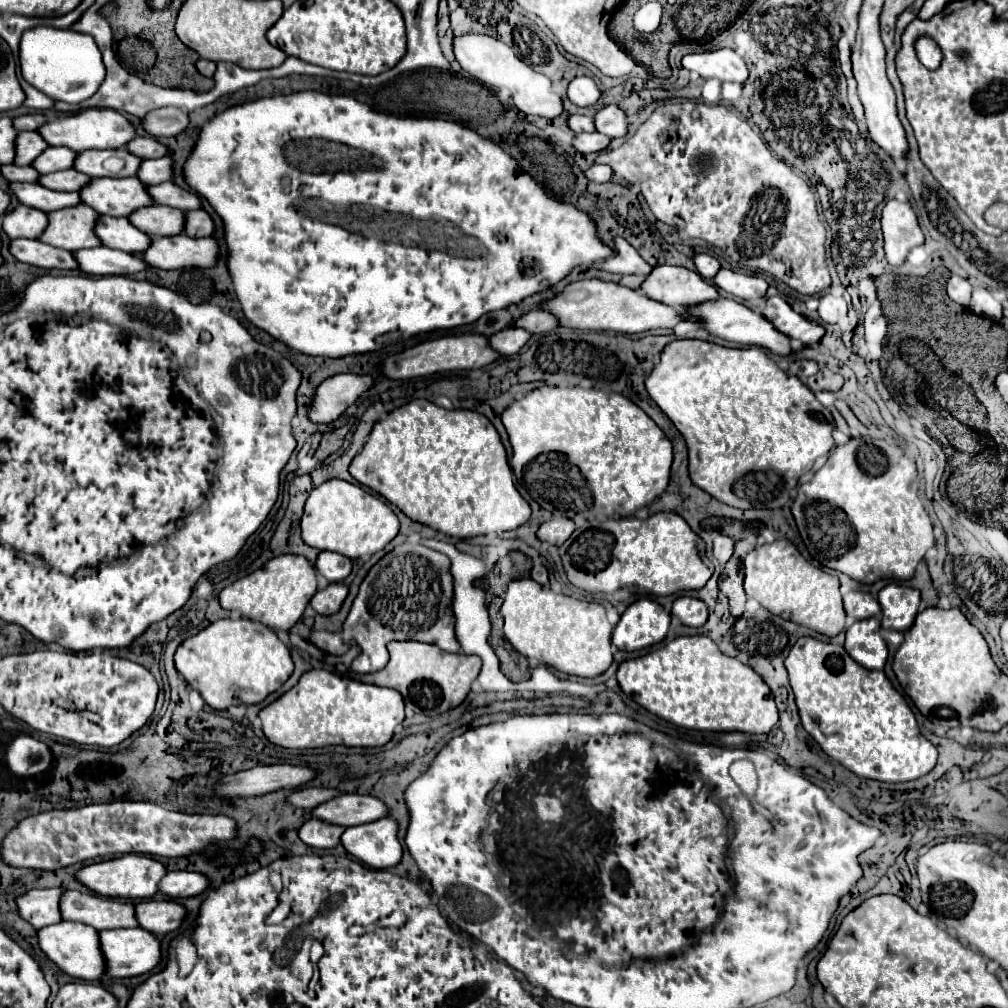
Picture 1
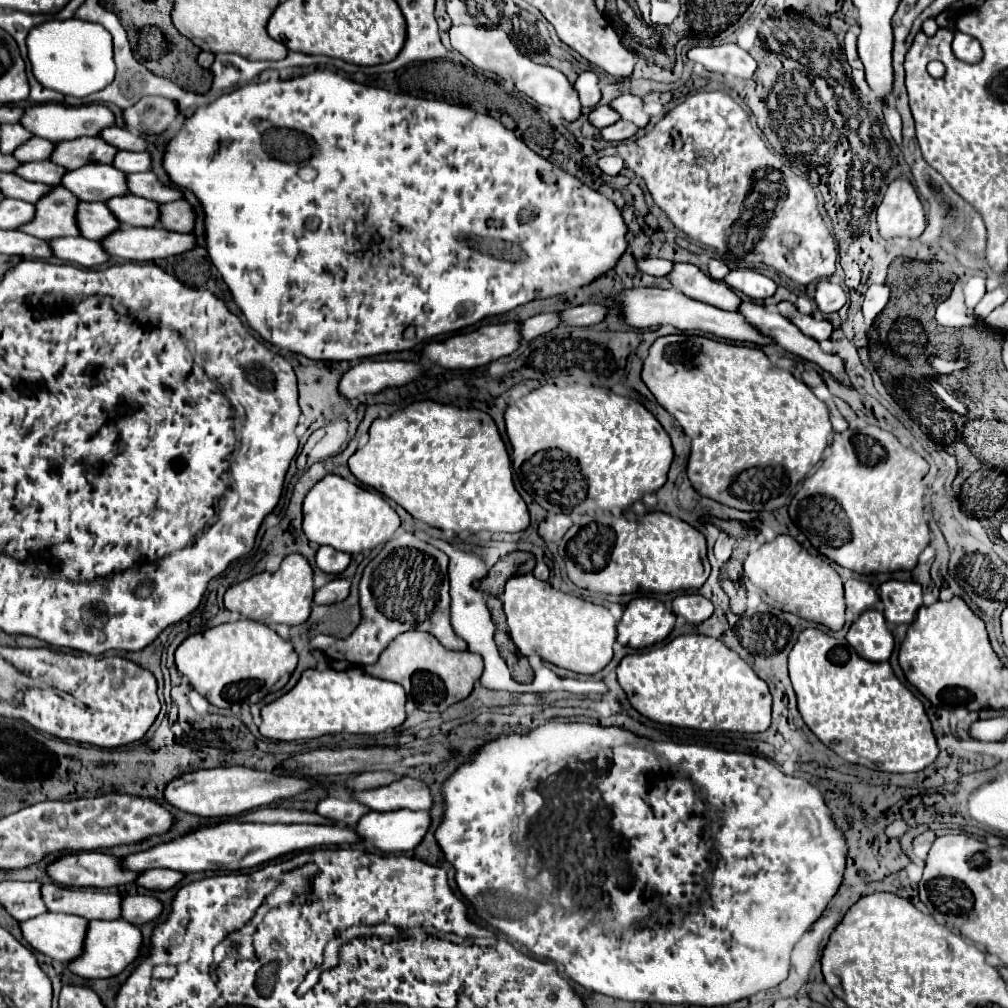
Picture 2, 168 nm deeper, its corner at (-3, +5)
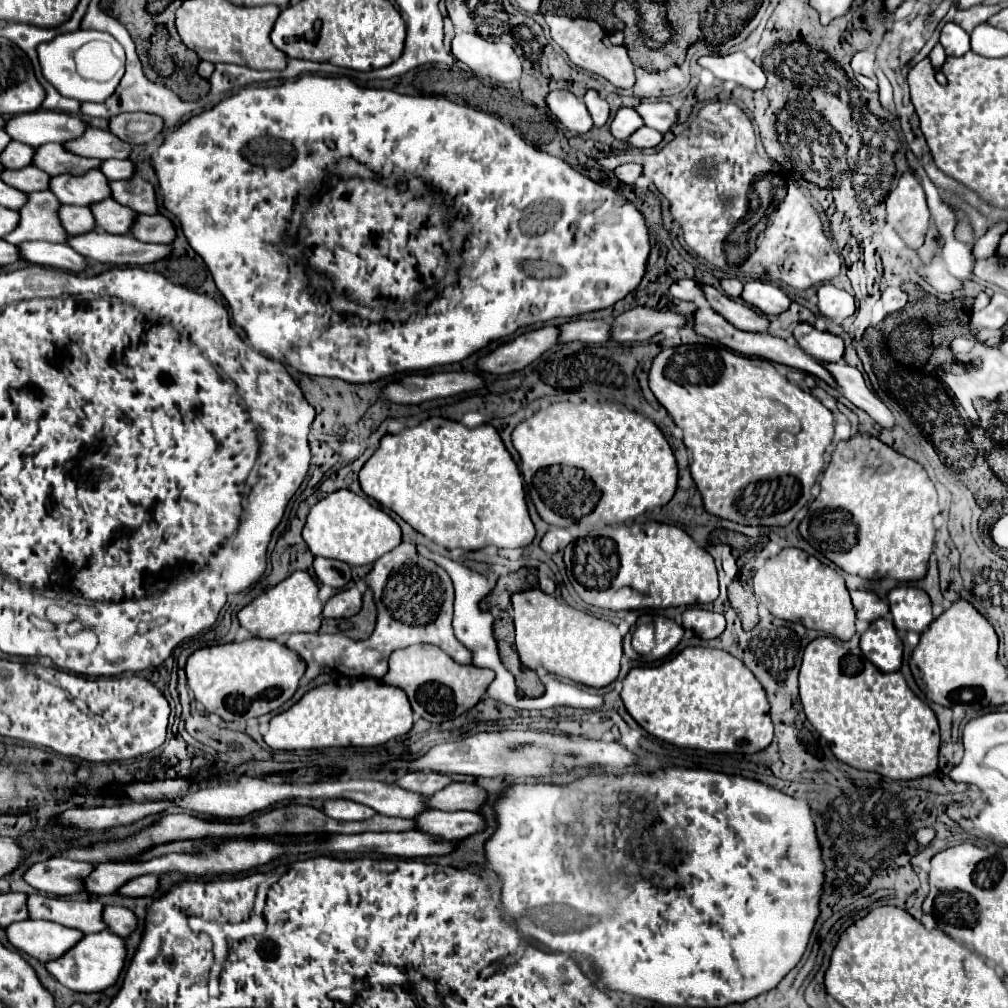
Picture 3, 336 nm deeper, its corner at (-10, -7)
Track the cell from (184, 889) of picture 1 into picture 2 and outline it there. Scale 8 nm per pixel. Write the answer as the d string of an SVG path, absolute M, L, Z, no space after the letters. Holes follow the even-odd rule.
M145 870L135 880L137 886L143 886L147 890L169 890L183 878L181 872L175 870Z

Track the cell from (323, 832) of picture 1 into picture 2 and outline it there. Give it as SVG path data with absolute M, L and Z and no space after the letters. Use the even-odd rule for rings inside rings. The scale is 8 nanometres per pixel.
M325 796L319 800L317 810L321 816L335 820L339 826L355 826L363 814L367 814L367 806L345 800L345 798L335 798L335 796Z

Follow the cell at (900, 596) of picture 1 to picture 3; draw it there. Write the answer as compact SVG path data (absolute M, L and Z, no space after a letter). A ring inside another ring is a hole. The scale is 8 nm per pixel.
M894 588L888 594L890 614L896 630L922 634L932 622L932 604L924 590L920 588Z

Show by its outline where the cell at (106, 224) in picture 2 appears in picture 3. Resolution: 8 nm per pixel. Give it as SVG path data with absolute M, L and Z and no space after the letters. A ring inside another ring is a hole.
M62 206L60 210L60 218L62 218L62 226L68 234L86 234L90 230L96 228L96 220L90 208L82 208L82 206Z

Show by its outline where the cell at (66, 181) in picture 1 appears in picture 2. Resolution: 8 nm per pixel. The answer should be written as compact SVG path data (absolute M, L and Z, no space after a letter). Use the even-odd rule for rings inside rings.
M49 160L47 162L27 162L27 164L21 164L19 170L15 170L15 174L25 180L41 182L41 184L49 184L49 186L57 186L65 172L67 172L65 168L61 168Z

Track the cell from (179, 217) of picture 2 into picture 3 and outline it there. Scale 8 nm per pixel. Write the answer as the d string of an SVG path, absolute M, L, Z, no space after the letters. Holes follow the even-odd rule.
M162 214L154 216L138 216L132 236L136 236L142 242L156 242L156 244L172 244L176 240L176 228L170 218Z

